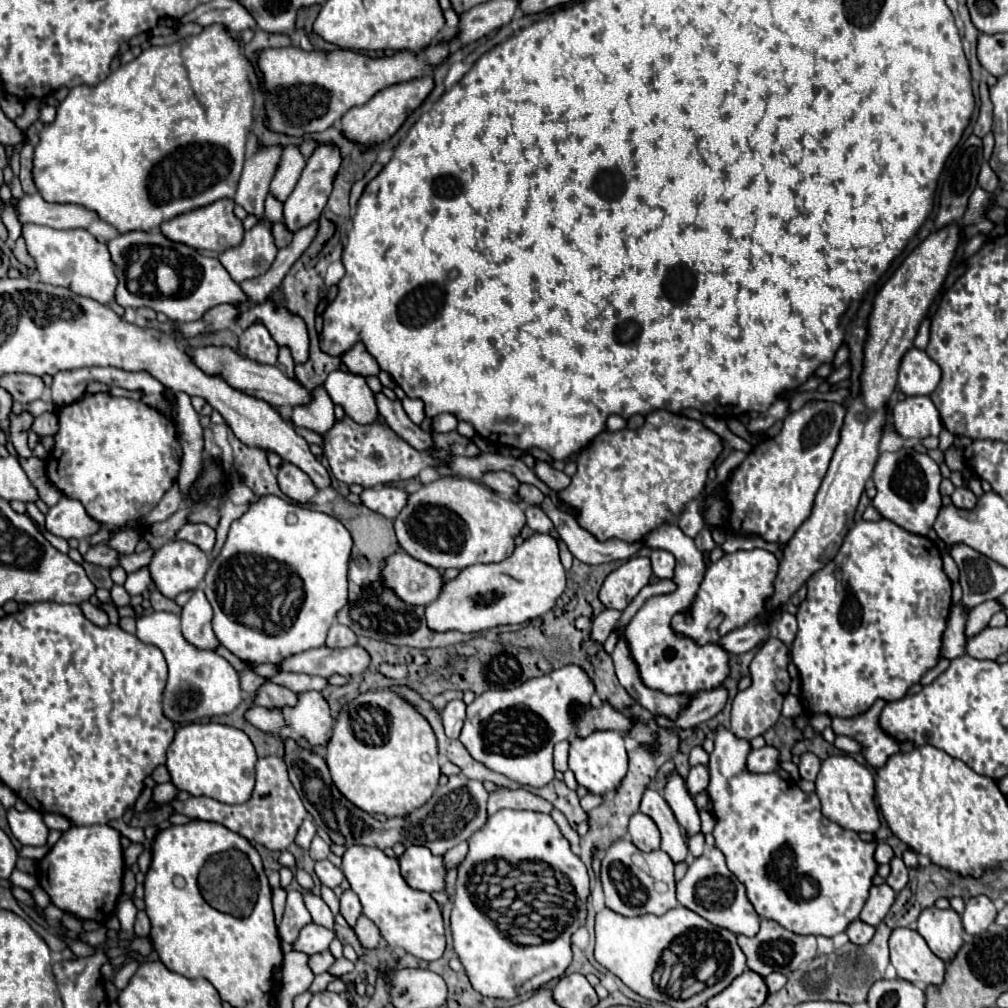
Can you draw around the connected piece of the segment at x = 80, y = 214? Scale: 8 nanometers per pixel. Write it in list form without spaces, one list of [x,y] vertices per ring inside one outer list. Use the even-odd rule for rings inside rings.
[[[39,193],[25,195],[19,201],[17,217],[21,223],[47,225],[53,229],[89,229],[91,223],[99,221],[97,213],[73,203],[49,203]]]

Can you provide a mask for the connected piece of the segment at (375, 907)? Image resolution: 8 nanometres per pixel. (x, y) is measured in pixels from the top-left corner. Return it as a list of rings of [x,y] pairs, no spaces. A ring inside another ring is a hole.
[[[351,845],[343,855],[343,873],[351,883],[351,889],[361,899],[363,915],[367,915],[379,927],[389,947],[401,947],[425,961],[437,961],[443,957],[445,929],[441,907],[429,893],[411,889],[407,885],[395,857],[387,857],[375,847]]]

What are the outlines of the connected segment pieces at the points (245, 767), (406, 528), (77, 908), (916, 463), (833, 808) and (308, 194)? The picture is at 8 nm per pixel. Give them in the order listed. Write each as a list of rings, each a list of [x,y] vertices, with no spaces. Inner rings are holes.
[[[189,723],[175,733],[167,749],[167,769],[179,791],[207,795],[221,803],[245,803],[255,785],[255,747],[251,739],[235,727],[221,723]]]
[[[449,475],[439,477],[431,485],[421,485],[409,495],[407,505],[395,519],[395,533],[411,557],[437,569],[465,569],[477,563],[507,559],[515,549],[515,537],[523,525],[525,511],[521,505],[481,483]]]
[[[109,825],[71,827],[55,847],[37,863],[37,881],[51,897],[51,903],[83,921],[107,923],[113,915],[123,885],[121,833]]]
[[[903,447],[895,453],[883,453],[875,465],[873,481],[877,495],[871,503],[881,513],[881,517],[901,525],[909,533],[927,535],[931,531],[941,509],[941,473],[939,465],[927,453],[917,453],[911,447]]]
[[[845,755],[827,757],[821,763],[821,771],[817,775],[815,787],[821,799],[821,813],[829,821],[857,833],[875,833],[879,829],[881,821],[875,805],[875,777],[867,767],[859,765],[855,759]]]
[[[321,143],[321,145],[317,145],[313,155],[307,159],[307,165],[305,165],[305,169],[301,173],[301,179],[299,179],[297,187],[293,189],[293,193],[285,201],[283,221],[285,221],[285,225],[291,231],[297,231],[297,229],[309,225],[311,221],[319,219],[319,213],[323,211],[323,207],[327,205],[327,199],[331,195],[333,181],[335,181],[335,175],[339,171],[339,167],[341,167],[339,147],[335,143]]]

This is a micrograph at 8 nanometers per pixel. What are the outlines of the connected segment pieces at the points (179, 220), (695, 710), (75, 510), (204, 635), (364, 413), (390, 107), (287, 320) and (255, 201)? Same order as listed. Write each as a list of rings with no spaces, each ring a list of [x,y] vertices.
[[[223,199],[215,201],[215,205],[209,205],[205,209],[195,209],[191,213],[183,213],[183,217],[175,217],[171,221],[165,221],[161,225],[161,233],[177,243],[185,243],[193,249],[209,249],[223,253],[227,249],[239,247],[243,241],[243,225],[233,213],[233,201]]]
[[[717,687],[713,691],[699,691],[691,697],[689,705],[679,713],[677,721],[669,721],[667,717],[657,717],[657,725],[665,727],[697,727],[699,723],[715,717],[727,701],[727,691]]]
[[[61,497],[55,507],[49,507],[45,515],[45,529],[63,539],[81,539],[93,535],[99,529],[99,523],[85,513],[79,501]]]
[[[197,589],[183,607],[181,631],[187,643],[197,649],[215,651],[219,647],[219,639],[213,633],[213,609],[201,589]]]
[[[341,369],[329,373],[325,381],[325,391],[329,393],[331,401],[335,405],[341,405],[353,421],[359,421],[363,425],[371,421],[379,421],[379,411],[377,411],[377,401],[373,391],[369,389],[365,377],[345,373]]]
[[[425,75],[425,77],[419,77],[419,79],[413,79],[413,81],[407,81],[407,83],[397,83],[397,85],[391,85],[383,91],[379,91],[371,101],[367,101],[365,105],[359,105],[359,107],[353,107],[349,109],[343,119],[341,119],[341,129],[343,133],[357,141],[359,145],[373,145],[373,143],[381,143],[381,141],[387,141],[401,125],[403,121],[407,119],[407,115],[411,111],[415,111],[423,101],[425,97],[433,91],[435,87],[435,81],[431,75]]]
[[[275,301],[253,303],[247,311],[239,311],[235,323],[241,329],[251,327],[251,323],[261,323],[269,329],[273,341],[279,347],[289,347],[293,361],[297,365],[309,359],[309,333],[307,325],[301,317],[295,317],[285,305],[277,305]]]
[[[269,145],[245,161],[235,203],[247,213],[263,217],[263,203],[269,193],[269,183],[279,167],[283,145]]]

